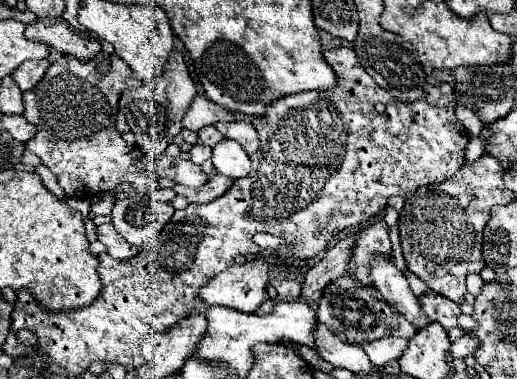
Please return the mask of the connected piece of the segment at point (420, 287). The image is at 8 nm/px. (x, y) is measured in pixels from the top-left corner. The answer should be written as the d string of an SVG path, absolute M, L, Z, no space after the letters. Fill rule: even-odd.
M404 270L404 276L408 278L408 282L410 282L410 288L416 292L416 296L420 296L420 294L424 294L424 292L428 292L428 286L416 276L416 274L412 274L410 270Z

